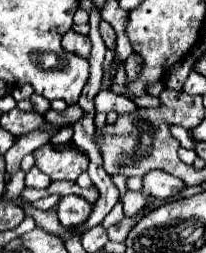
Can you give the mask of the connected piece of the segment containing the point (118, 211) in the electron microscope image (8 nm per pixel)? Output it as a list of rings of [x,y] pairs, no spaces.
[[[117,202],[110,213],[104,218],[104,221],[101,223],[101,225],[107,230],[110,226],[120,222],[123,218],[124,212],[122,204]]]

